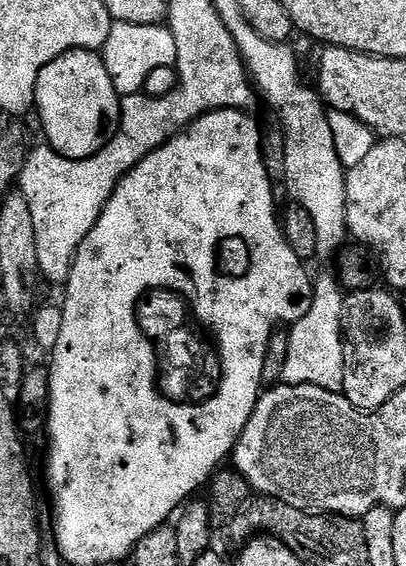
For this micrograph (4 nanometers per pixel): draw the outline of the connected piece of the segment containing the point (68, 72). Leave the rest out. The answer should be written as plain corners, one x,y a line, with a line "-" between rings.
69,50
52,60
40,72
34,105
46,133
45,141
57,154
75,160
101,152
122,119
122,98
112,84
112,76
108,76
106,61
93,50

